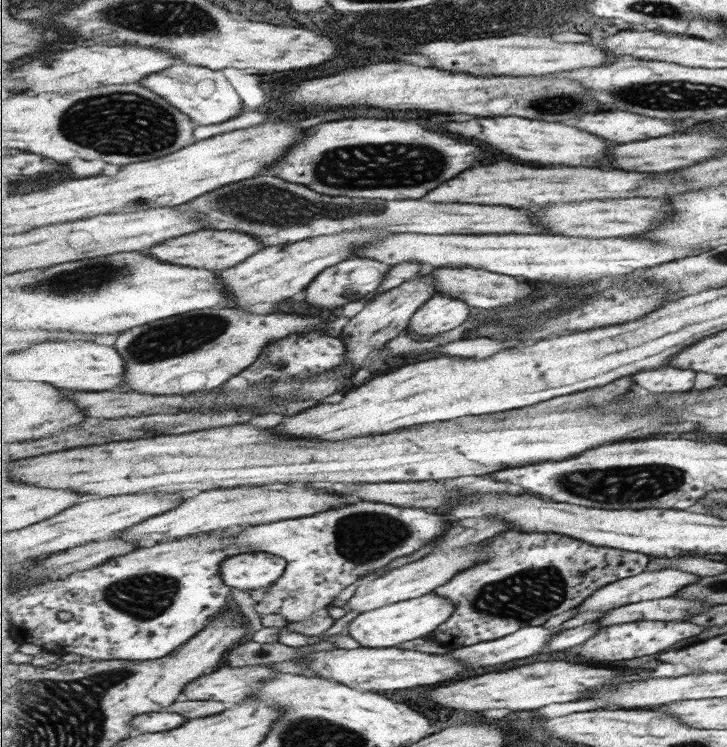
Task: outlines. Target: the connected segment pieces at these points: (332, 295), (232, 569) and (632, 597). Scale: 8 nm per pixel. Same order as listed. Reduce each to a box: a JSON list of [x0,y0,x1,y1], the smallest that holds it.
[[305,257,392,309],[222,552,287,591],[575,568,700,612]]

